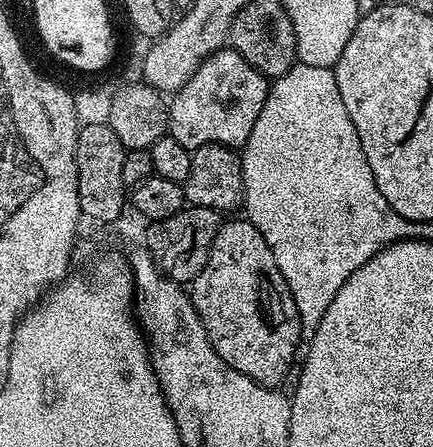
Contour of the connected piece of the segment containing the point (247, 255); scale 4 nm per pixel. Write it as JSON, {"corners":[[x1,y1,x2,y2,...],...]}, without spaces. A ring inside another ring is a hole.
{"corners":[[224,220,220,224,209,259,190,282,189,292,213,351,258,385,282,386,285,371,296,360,295,348,301,345,299,316,269,243,251,221]]}

